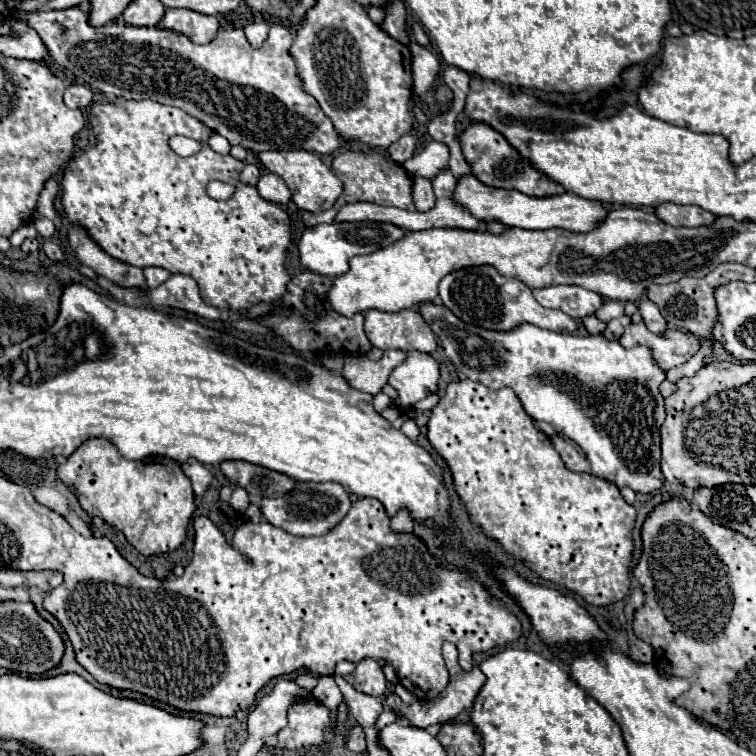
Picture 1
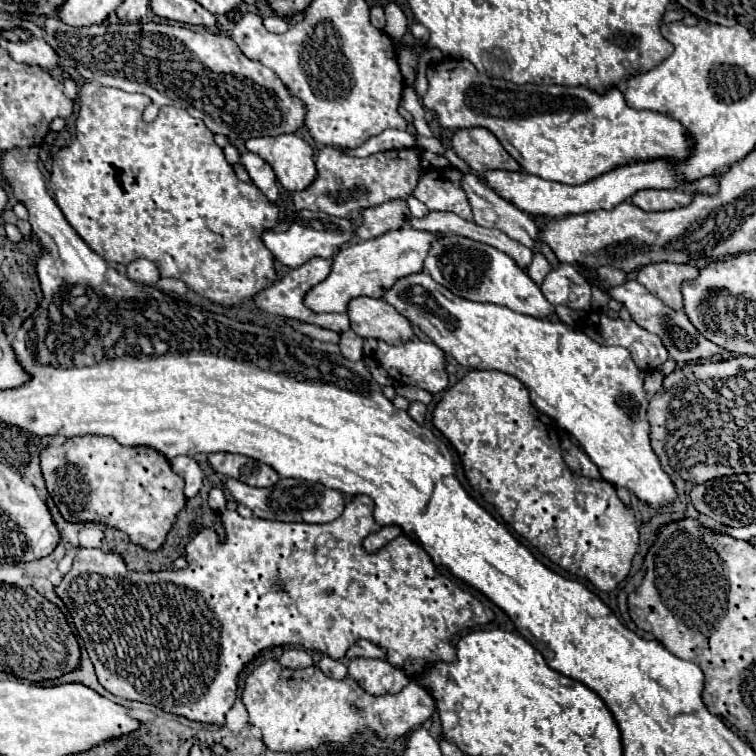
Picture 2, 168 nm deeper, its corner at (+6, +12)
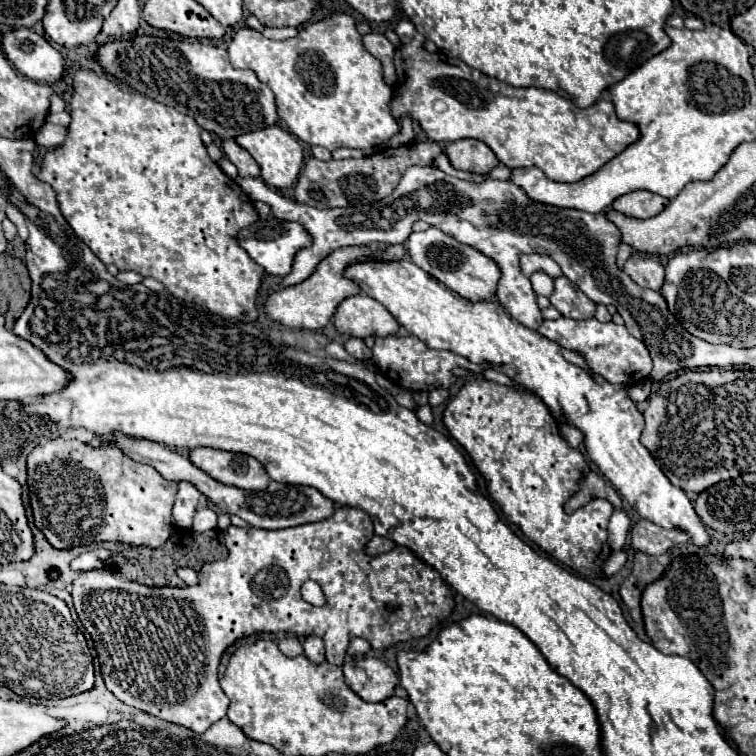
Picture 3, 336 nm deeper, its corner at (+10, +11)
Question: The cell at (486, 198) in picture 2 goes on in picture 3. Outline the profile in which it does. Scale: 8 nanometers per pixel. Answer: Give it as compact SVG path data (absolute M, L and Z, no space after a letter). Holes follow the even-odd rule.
M563 275L555 279L555 291L549 299L551 299L551 305L563 317L579 321L579 319L591 319L595 315L595 303Z

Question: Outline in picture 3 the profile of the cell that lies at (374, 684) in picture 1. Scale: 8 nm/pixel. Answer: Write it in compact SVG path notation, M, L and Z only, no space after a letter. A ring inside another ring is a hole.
M351 657L343 665L347 685L365 701L379 703L395 693L399 675L377 657Z

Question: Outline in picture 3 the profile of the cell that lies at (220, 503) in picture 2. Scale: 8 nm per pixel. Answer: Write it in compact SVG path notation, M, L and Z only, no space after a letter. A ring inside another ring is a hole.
M203 507L195 513L195 521L193 521L195 533L203 533L203 531L209 531L215 527L217 527L217 513L211 507Z

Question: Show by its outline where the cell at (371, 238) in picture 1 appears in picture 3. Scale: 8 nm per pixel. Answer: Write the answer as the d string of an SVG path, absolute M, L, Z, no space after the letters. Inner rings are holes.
M275 217L259 219L251 227L241 229L237 239L239 239L239 245L249 253L249 257L255 263L259 263L267 273L281 275L281 277L291 271L295 253L303 247L311 247L311 243L313 243L313 237L305 231L305 227L301 223L297 223L297 221L279 221Z

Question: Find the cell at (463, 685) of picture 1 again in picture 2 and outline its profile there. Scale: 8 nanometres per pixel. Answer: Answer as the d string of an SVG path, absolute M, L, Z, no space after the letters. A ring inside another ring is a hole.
M277 660L263 662L247 676L245 688L241 692L241 700L247 708L249 724L261 730L265 746L275 752L305 752L305 750L319 748L325 742L347 744L357 734L365 734L365 732L373 732L381 740L393 742L405 736L409 730L421 726L435 712L435 700L427 694L423 686L413 684L413 682L405 686L399 694L371 696L349 676L345 680L333 680L333 678L327 678L317 666L291 670L291 668L283 668Z

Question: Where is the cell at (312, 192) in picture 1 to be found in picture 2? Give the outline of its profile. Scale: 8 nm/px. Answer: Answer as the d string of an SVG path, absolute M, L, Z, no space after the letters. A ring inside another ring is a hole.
M297 134L251 138L245 146L273 168L277 180L287 190L305 190L317 176L313 150Z

